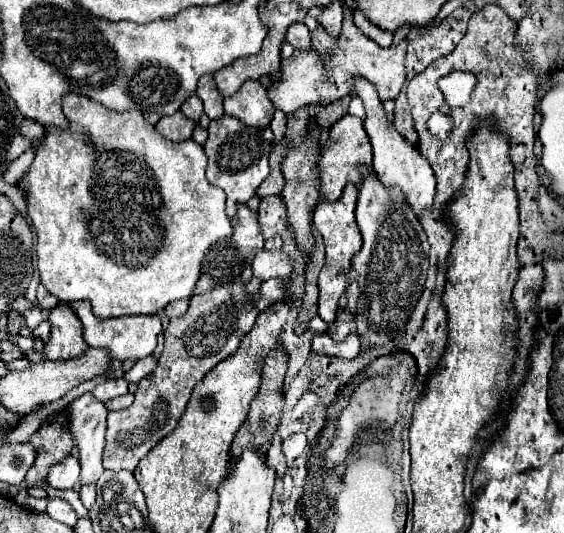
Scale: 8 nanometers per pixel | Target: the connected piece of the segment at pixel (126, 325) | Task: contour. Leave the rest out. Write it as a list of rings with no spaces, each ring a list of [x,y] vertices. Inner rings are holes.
[[[72,302],[70,306],[84,326],[84,342],[88,346],[106,348],[112,354],[112,358],[118,358],[118,360],[140,360],[154,352],[156,338],[162,330],[160,318],[156,314],[154,316],[124,316],[124,318],[114,318],[112,322],[100,322],[92,314],[92,308],[88,306],[88,302]]]

